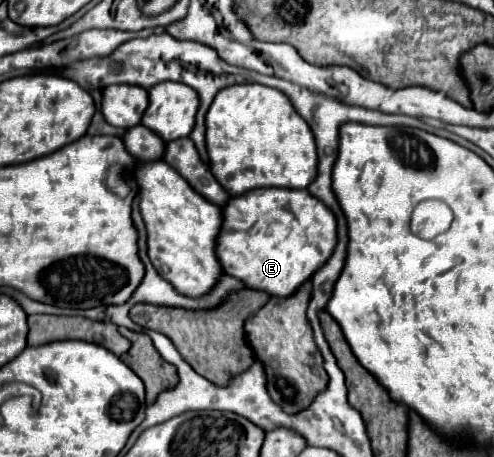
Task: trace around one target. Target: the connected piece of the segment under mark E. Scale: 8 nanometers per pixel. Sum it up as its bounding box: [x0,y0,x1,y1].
[217,188,335,296]

